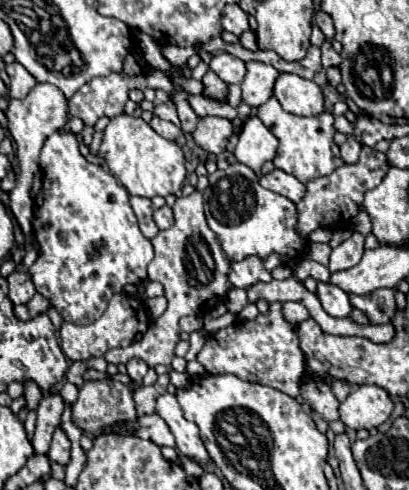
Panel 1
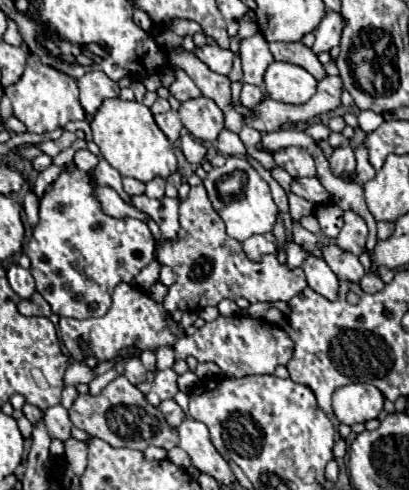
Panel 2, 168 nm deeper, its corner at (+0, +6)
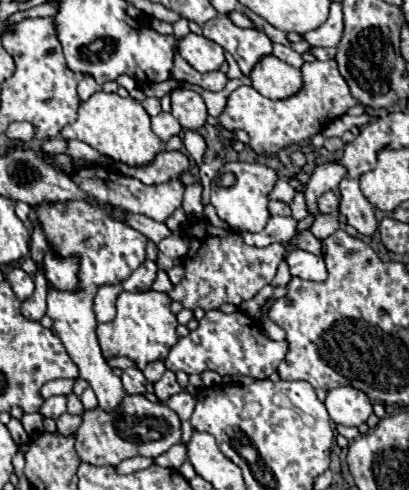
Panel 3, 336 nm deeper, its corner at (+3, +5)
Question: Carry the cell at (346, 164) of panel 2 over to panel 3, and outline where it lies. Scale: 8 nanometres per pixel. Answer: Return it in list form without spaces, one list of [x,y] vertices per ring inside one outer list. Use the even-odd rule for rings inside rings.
[[[336,159],[316,165],[316,169],[312,171],[310,181],[306,185],[306,203],[308,203],[310,213],[318,213],[316,199],[326,191],[338,189],[338,183],[342,177],[346,177],[346,173],[348,173],[346,167],[340,167],[340,163],[336,163]]]

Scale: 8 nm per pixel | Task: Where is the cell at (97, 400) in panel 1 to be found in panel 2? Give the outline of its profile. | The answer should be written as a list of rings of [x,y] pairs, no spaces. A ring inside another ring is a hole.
[[[117,376],[113,382],[109,382],[99,396],[91,394],[79,394],[79,398],[73,402],[69,410],[71,422],[87,432],[91,438],[101,438],[113,448],[133,448],[133,450],[145,450],[147,446],[159,446],[165,450],[171,450],[179,444],[177,430],[165,424],[165,418],[159,408],[155,408],[143,392],[139,392],[125,376]]]

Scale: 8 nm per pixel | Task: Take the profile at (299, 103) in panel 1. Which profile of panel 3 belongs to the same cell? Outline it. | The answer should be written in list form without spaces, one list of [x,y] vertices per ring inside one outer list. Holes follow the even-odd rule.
[[[274,55],[262,57],[260,63],[252,69],[250,79],[252,87],[268,99],[288,99],[304,85],[300,71],[276,59]]]

